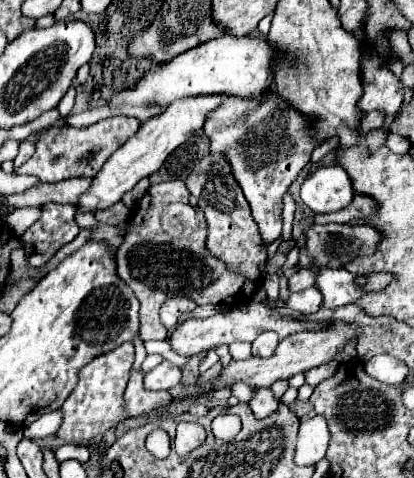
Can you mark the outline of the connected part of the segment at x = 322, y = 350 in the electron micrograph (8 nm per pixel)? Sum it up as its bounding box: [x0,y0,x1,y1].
[205,322,359,394]

